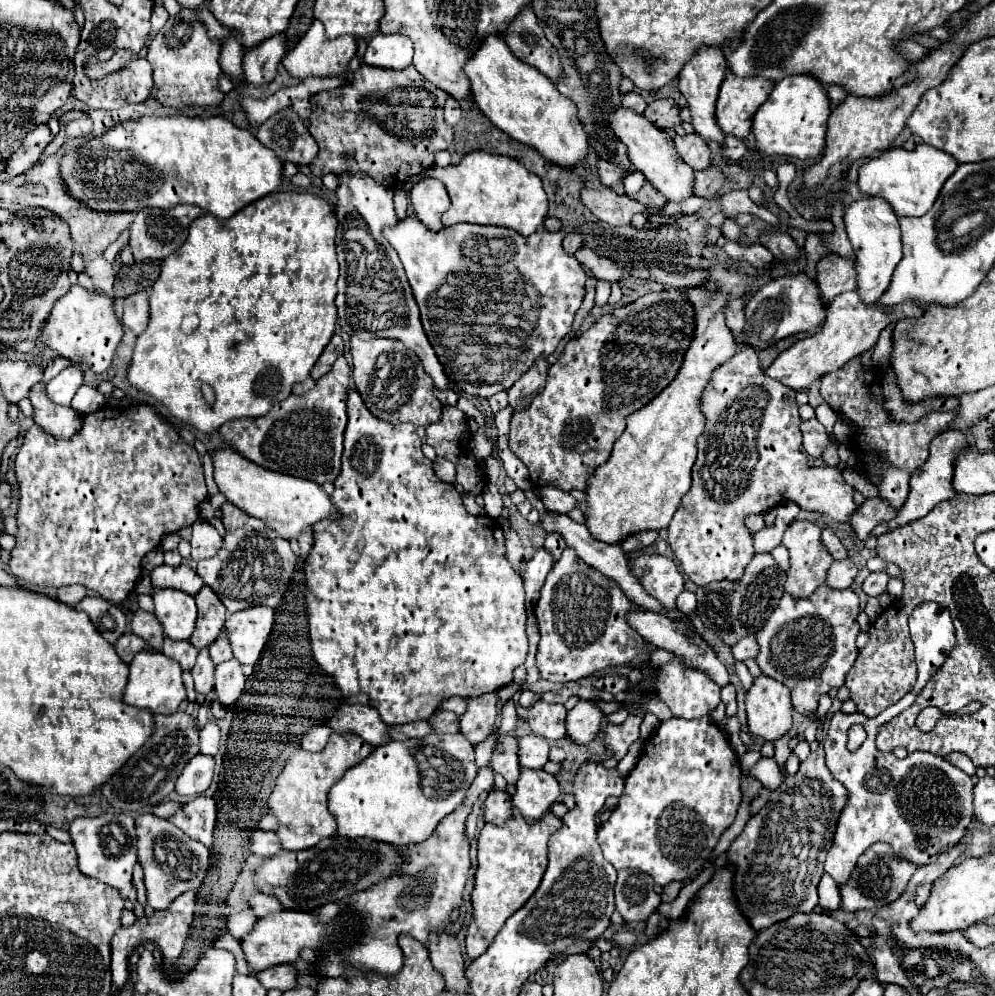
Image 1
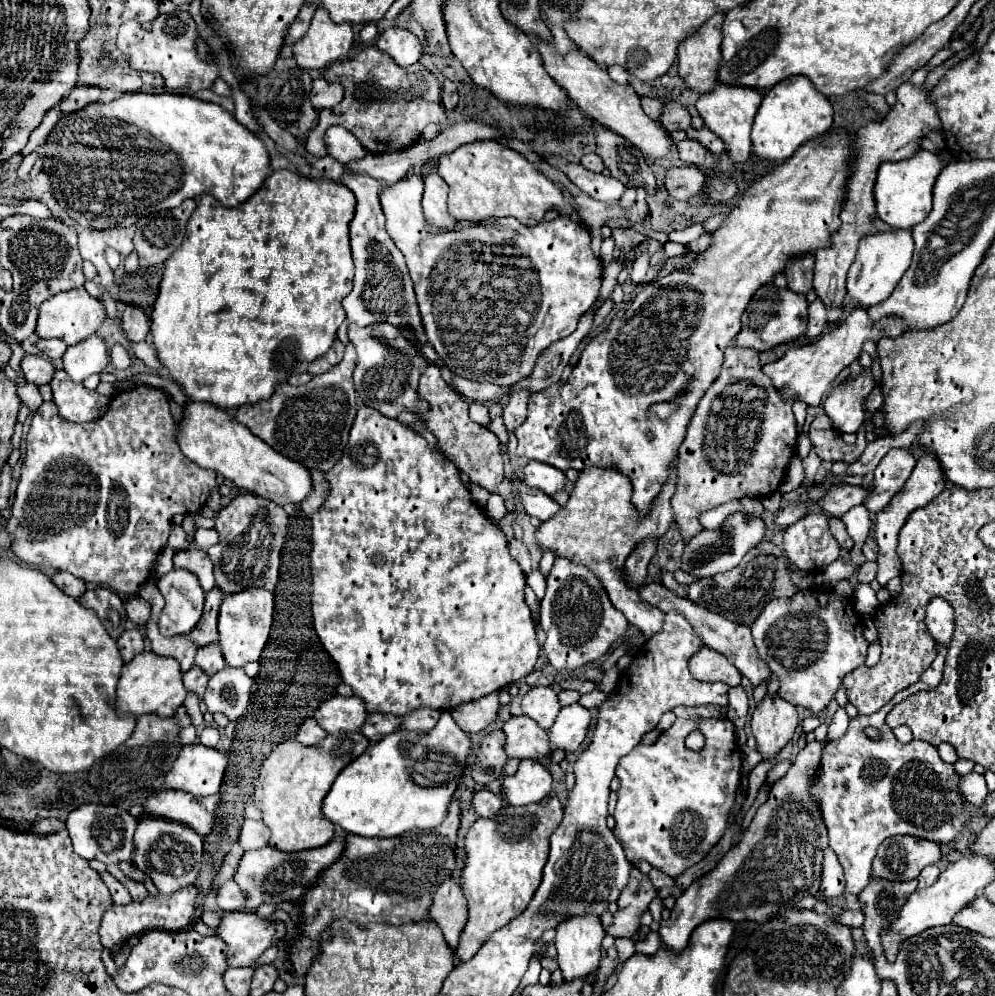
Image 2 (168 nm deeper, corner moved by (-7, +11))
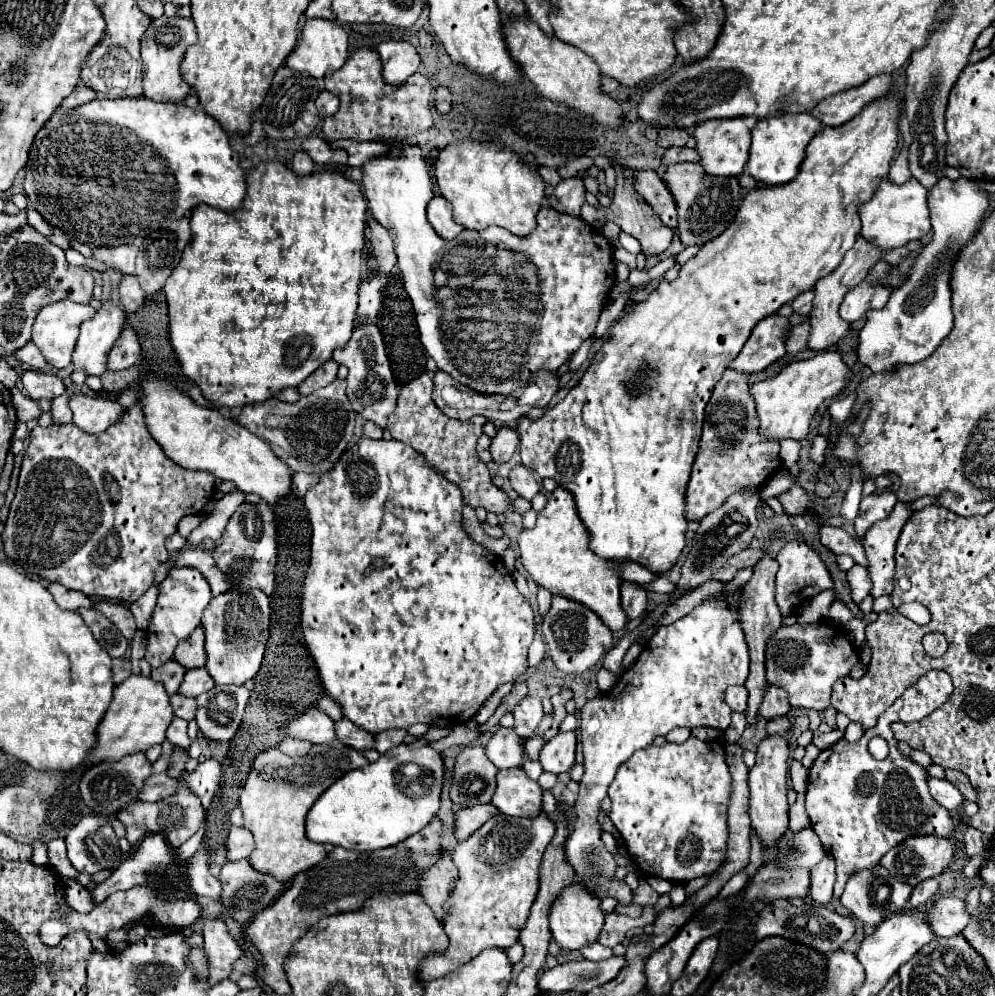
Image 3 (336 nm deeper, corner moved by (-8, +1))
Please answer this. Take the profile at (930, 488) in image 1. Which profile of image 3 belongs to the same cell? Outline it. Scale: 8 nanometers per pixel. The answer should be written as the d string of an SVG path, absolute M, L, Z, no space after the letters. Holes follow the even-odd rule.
M896 504L892 514L868 528L862 546L868 558L868 572L872 578L870 596L878 598L890 594L894 588L894 546L906 518L910 518L908 504Z

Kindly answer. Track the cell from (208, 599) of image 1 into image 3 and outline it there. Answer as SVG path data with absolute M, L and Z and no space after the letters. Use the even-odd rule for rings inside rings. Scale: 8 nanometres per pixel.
M196 628L186 640L176 646L174 660L186 670L204 666L204 634L200 628Z

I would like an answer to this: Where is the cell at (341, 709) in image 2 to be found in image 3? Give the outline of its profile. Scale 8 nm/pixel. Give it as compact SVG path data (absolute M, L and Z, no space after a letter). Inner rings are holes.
M306 708L304 714L294 718L286 728L284 736L308 740L312 744L326 744L332 742L334 736L334 720L330 720L324 712L316 708Z

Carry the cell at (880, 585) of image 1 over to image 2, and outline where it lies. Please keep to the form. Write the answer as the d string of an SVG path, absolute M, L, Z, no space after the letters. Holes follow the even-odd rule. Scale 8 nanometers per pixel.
M865 562L861 568L859 568L859 582L865 582L869 584L871 580L875 580L877 576L877 562Z

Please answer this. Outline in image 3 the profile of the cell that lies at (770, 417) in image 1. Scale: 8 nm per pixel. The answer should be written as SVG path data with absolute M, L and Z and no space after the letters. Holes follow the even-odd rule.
M726 368L712 392L706 406L700 450L688 482L688 520L702 520L706 514L720 508L736 490L766 484L780 468L780 444L762 442L760 434L756 434L756 408L748 390L748 376Z

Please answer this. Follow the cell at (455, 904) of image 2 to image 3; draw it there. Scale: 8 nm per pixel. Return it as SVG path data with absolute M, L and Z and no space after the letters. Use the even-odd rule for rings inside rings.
M442 846L440 848L440 858L436 860L436 864L428 866L422 872L422 878L418 882L422 898L436 912L438 920L444 918L442 904L448 898L448 894L452 892L452 886L454 886L456 878L458 878L458 870L452 862L452 848Z

